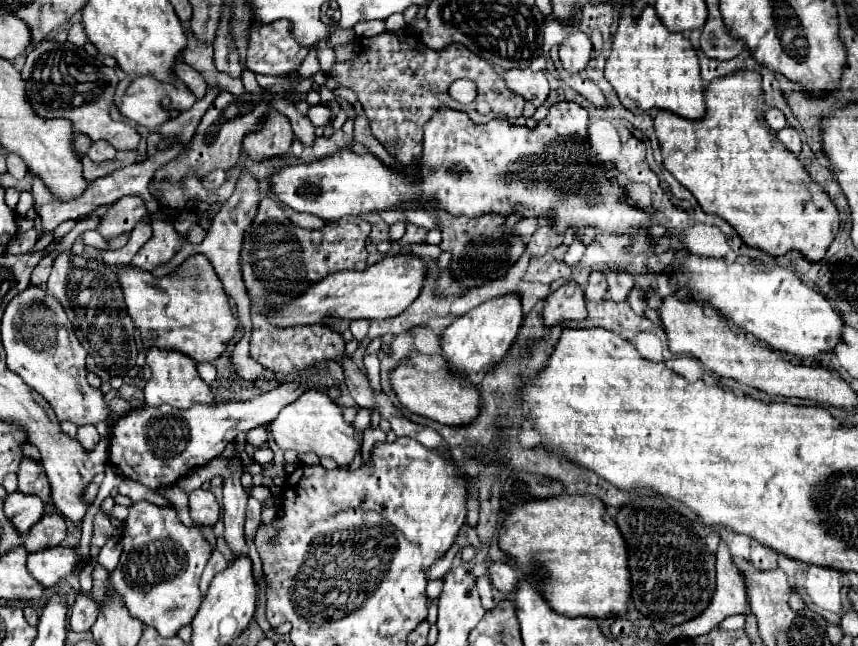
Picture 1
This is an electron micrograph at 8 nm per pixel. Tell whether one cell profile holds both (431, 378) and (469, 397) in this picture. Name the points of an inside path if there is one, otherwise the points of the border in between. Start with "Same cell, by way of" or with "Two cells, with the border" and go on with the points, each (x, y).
Same cell, by way of (446, 396)

